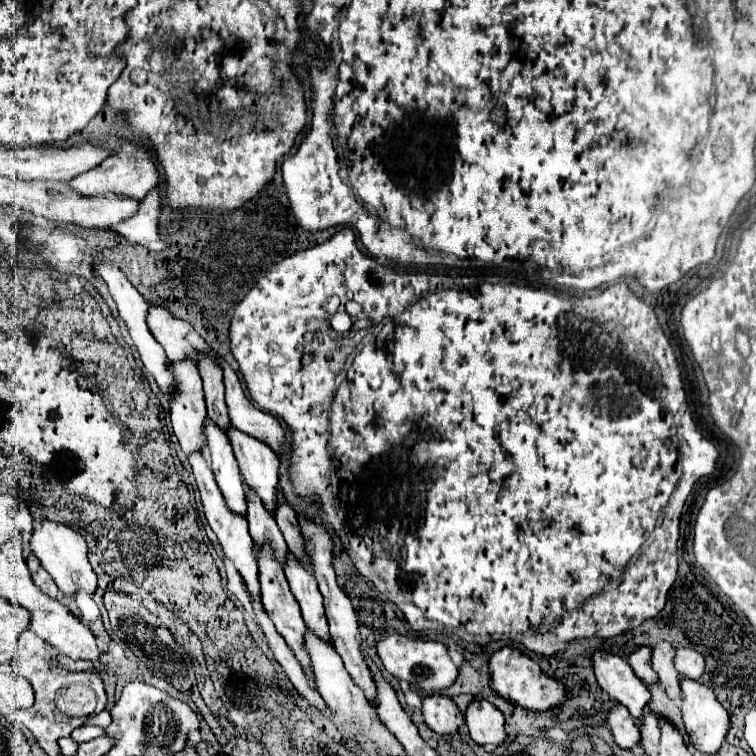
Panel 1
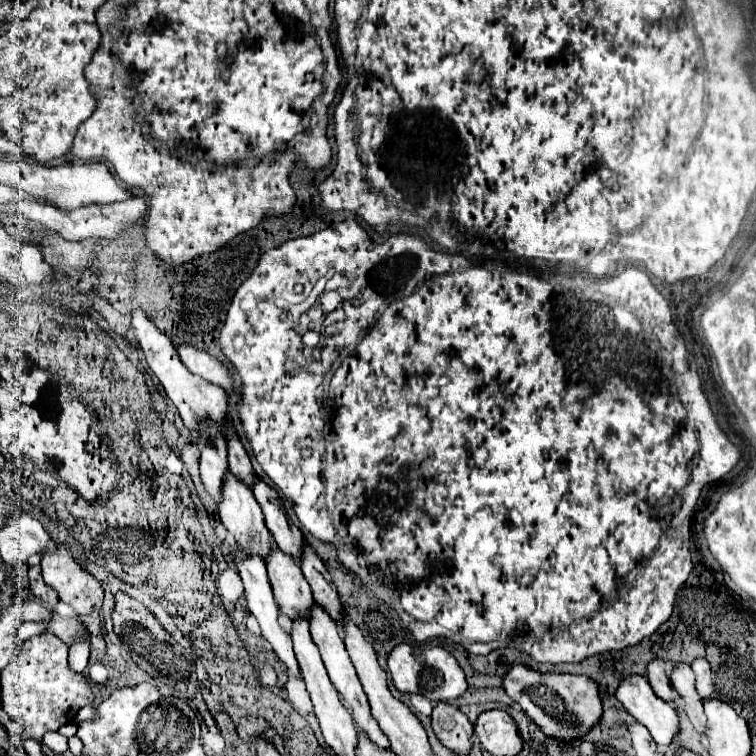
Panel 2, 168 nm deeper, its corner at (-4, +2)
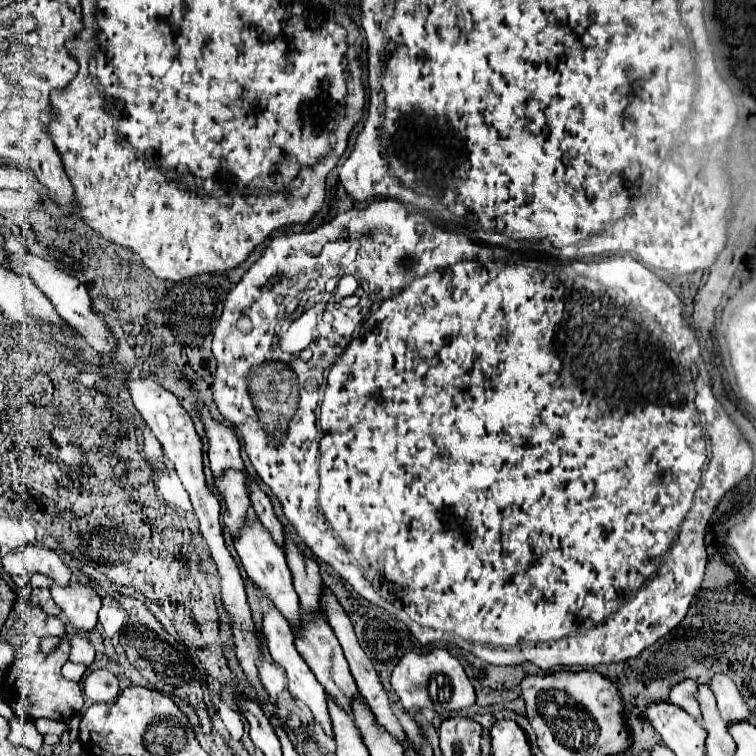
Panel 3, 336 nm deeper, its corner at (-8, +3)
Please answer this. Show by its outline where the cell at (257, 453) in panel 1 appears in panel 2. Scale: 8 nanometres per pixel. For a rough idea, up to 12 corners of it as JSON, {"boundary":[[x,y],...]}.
{"boundary":[[255,477],[253,495],[277,547],[299,557],[303,535],[277,491]]}

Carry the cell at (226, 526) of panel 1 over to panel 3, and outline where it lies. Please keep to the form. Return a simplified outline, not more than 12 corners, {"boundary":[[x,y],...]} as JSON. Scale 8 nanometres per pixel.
{"boundary":[[267,600],[263,636],[287,690],[333,738],[325,690],[295,648],[293,630]]}

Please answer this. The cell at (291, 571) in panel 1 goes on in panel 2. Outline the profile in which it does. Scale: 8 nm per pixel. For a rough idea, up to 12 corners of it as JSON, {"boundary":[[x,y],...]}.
{"boundary":[[311,607],[313,643],[355,725],[379,747],[387,737],[369,713],[367,695],[343,645],[339,625]]}

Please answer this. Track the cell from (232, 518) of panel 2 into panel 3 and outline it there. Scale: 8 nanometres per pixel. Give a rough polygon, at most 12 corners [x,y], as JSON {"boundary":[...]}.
{"boundary":[[259,520],[235,540],[249,580],[293,630],[303,614],[285,554]]}

